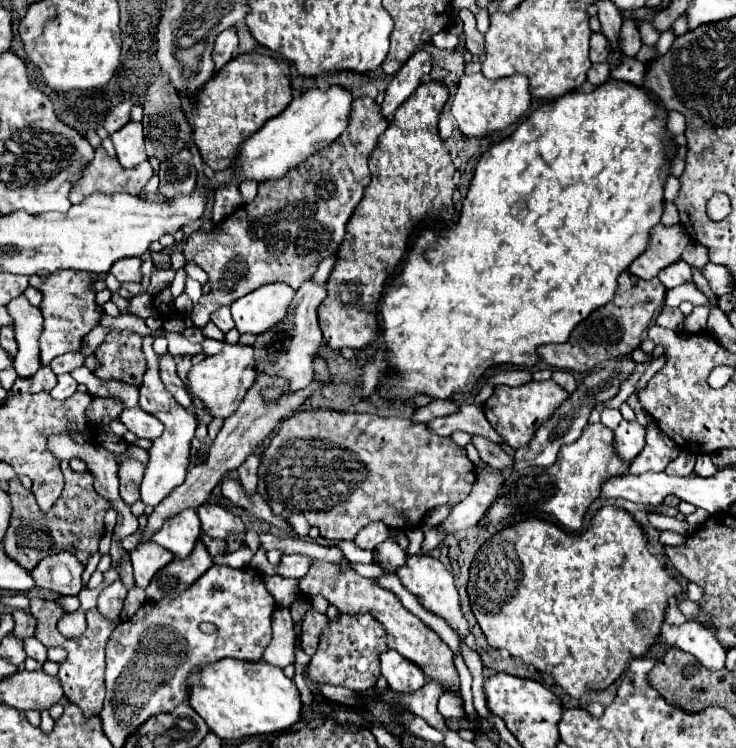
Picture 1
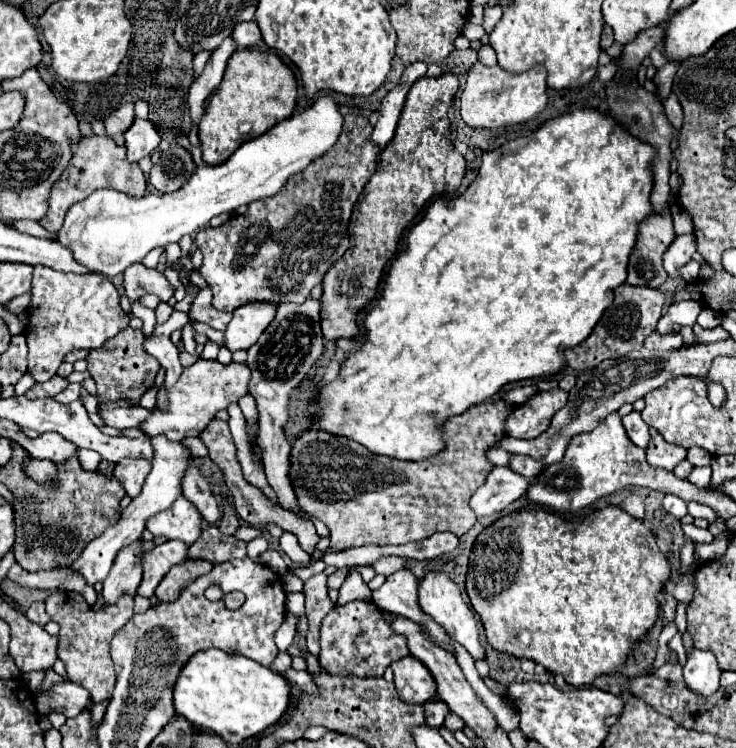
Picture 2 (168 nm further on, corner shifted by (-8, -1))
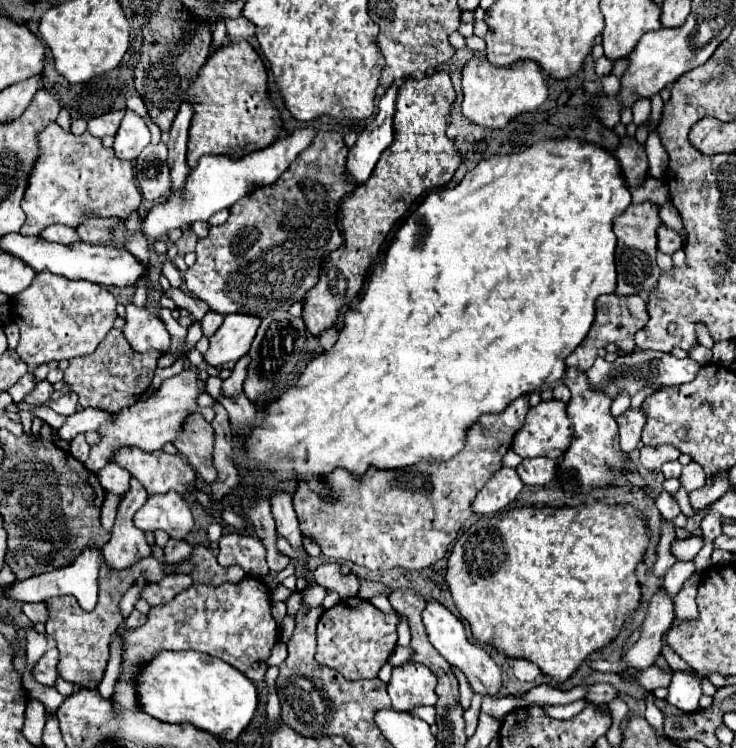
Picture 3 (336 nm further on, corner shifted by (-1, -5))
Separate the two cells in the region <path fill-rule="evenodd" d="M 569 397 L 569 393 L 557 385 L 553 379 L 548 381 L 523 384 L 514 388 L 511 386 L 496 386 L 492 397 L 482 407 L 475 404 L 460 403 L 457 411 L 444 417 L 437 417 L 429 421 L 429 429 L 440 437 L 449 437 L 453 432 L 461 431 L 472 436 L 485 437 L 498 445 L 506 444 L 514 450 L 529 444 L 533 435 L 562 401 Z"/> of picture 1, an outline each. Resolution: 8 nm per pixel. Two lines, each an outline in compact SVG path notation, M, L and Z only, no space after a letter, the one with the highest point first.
M553 379L541 382L531 380L530 383L517 388L505 385L496 386L494 394L484 403L482 409L491 427L501 435L504 444L515 450L533 440L536 429L552 416L555 409L567 397L569 393L557 385Z
M460 403L457 411L444 417L429 421L429 429L440 437L449 437L453 432L461 431L472 436L485 437L498 445L504 444L501 435L491 427L482 407L475 404Z

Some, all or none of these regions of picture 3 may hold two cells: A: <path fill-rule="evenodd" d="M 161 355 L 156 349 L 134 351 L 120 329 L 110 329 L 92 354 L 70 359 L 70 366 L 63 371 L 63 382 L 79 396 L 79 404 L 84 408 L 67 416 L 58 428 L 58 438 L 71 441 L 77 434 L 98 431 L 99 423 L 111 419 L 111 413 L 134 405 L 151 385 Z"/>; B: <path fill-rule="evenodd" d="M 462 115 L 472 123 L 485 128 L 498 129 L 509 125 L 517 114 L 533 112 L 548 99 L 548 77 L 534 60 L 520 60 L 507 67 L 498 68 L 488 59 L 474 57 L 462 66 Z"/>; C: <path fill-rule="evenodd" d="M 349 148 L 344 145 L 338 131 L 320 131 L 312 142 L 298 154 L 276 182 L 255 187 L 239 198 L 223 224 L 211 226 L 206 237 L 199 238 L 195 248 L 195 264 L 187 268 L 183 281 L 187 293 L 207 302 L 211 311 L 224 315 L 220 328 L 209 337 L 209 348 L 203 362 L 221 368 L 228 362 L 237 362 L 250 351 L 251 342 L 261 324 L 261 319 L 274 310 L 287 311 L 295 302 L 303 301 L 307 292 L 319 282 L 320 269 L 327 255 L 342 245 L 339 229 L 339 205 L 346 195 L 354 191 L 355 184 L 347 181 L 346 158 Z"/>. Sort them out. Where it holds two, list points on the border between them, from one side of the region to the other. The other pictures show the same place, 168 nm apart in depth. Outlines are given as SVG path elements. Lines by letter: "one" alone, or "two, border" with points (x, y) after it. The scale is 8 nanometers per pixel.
A: two, border (84, 408), (88, 406), (103, 408), (110, 413)
B: one
C: two, border (224, 316), (229, 313), (246, 313), (253, 314), (260, 319)

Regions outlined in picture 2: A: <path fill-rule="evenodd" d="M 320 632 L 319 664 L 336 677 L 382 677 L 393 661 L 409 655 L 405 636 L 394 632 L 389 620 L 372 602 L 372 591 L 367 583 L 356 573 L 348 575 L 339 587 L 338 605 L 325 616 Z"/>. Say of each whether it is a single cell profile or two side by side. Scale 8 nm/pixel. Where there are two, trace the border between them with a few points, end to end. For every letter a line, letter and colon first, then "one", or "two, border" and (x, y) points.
A: two, border (371, 602), (354, 599), (338, 605)

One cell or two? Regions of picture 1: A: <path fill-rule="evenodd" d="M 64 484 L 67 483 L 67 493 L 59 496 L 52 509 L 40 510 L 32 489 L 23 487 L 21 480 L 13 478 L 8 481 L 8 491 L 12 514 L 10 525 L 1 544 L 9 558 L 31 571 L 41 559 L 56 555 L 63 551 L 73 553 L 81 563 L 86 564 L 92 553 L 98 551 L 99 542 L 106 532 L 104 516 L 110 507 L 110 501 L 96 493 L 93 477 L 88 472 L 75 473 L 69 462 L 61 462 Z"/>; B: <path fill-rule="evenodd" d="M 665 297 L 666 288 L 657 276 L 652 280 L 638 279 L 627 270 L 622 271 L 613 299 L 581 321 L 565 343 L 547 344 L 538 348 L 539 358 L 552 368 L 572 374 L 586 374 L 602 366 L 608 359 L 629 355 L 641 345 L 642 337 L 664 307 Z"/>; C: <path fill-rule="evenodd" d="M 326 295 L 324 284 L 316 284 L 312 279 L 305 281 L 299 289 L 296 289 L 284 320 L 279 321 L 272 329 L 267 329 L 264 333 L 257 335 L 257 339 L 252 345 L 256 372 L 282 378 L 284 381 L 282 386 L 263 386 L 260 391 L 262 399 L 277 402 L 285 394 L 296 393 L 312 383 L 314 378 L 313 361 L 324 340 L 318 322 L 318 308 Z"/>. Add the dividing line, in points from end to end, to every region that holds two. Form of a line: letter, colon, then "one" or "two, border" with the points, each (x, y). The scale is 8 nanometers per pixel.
A: one
B: one
C: one

